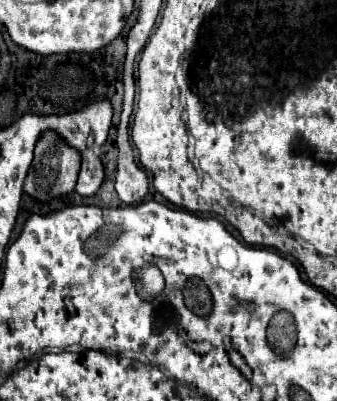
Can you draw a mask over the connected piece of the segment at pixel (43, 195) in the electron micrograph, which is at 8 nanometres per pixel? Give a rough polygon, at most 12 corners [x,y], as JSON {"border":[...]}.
{"border":[[46,132],[24,192],[40,202],[70,194],[78,152]]}

